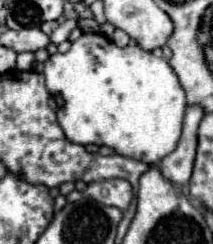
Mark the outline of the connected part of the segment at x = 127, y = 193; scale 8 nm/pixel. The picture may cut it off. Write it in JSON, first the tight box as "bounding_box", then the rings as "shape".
{"bounding_box":[87,180,133,210],"shape":[[[103,180],[103,182],[91,182],[87,184],[87,196],[91,196],[95,202],[105,206],[115,206],[121,210],[127,210],[133,188],[127,180]]]}

